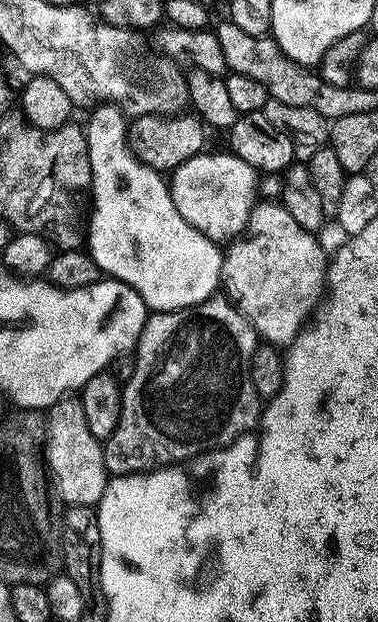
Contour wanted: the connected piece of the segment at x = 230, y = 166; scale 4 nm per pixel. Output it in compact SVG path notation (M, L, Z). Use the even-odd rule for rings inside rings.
M201 152L186 160L170 174L170 189L178 216L190 224L209 243L227 243L245 233L248 214L258 200L258 171L231 152L208 154Z

